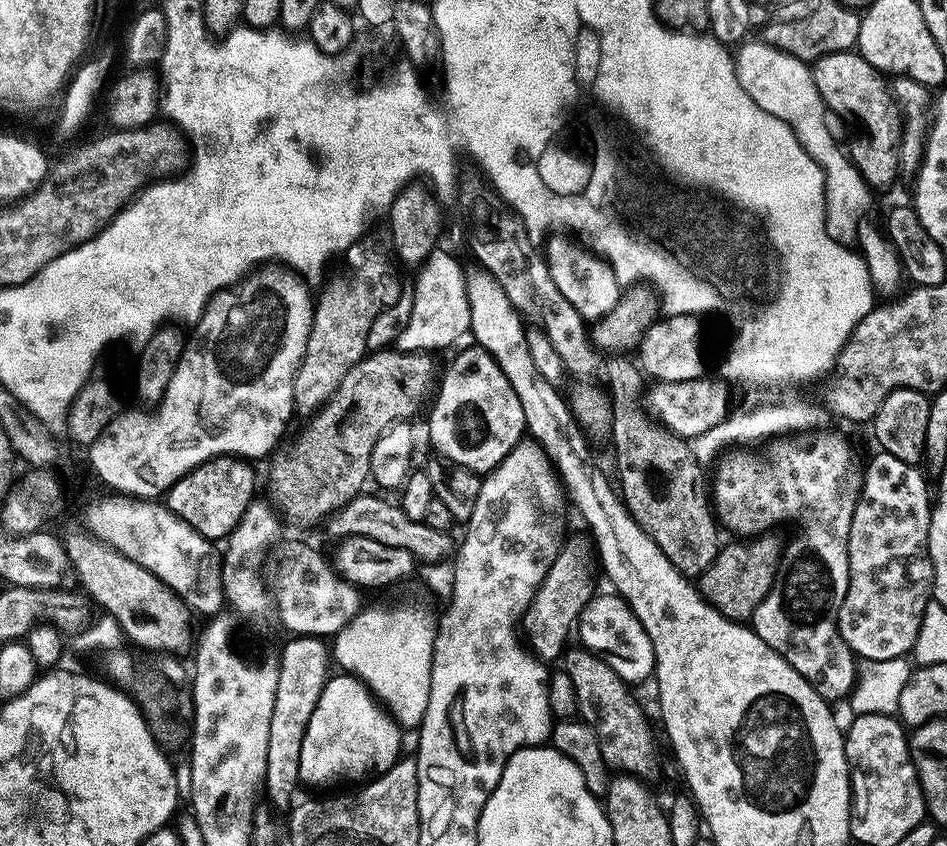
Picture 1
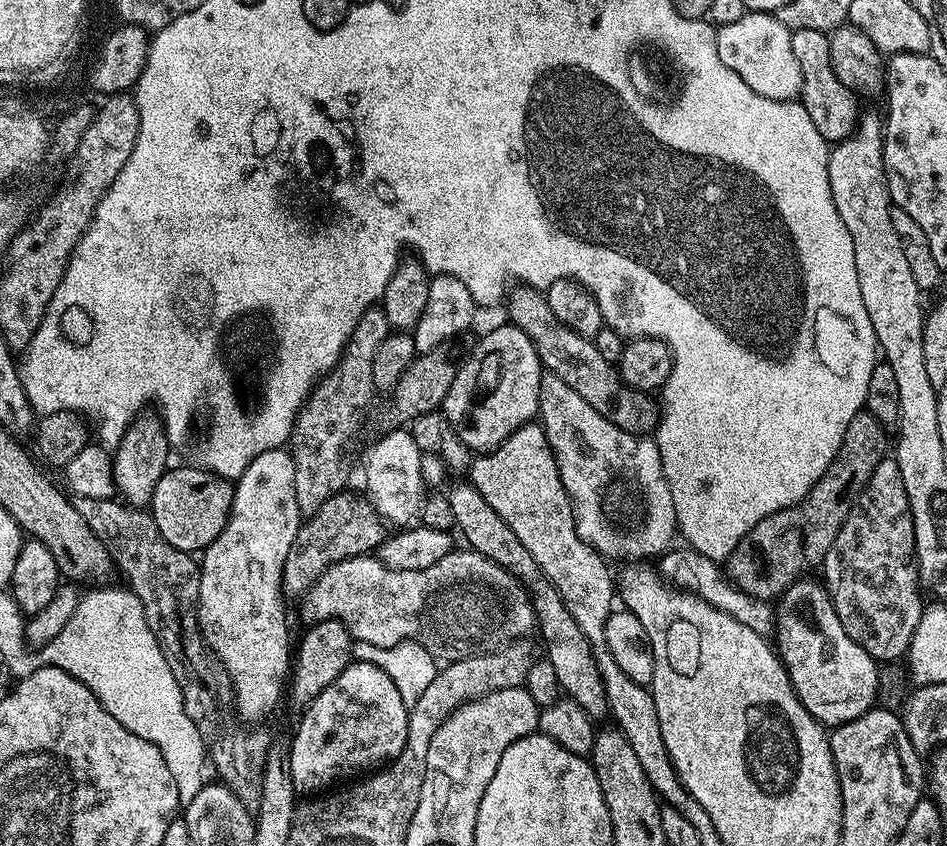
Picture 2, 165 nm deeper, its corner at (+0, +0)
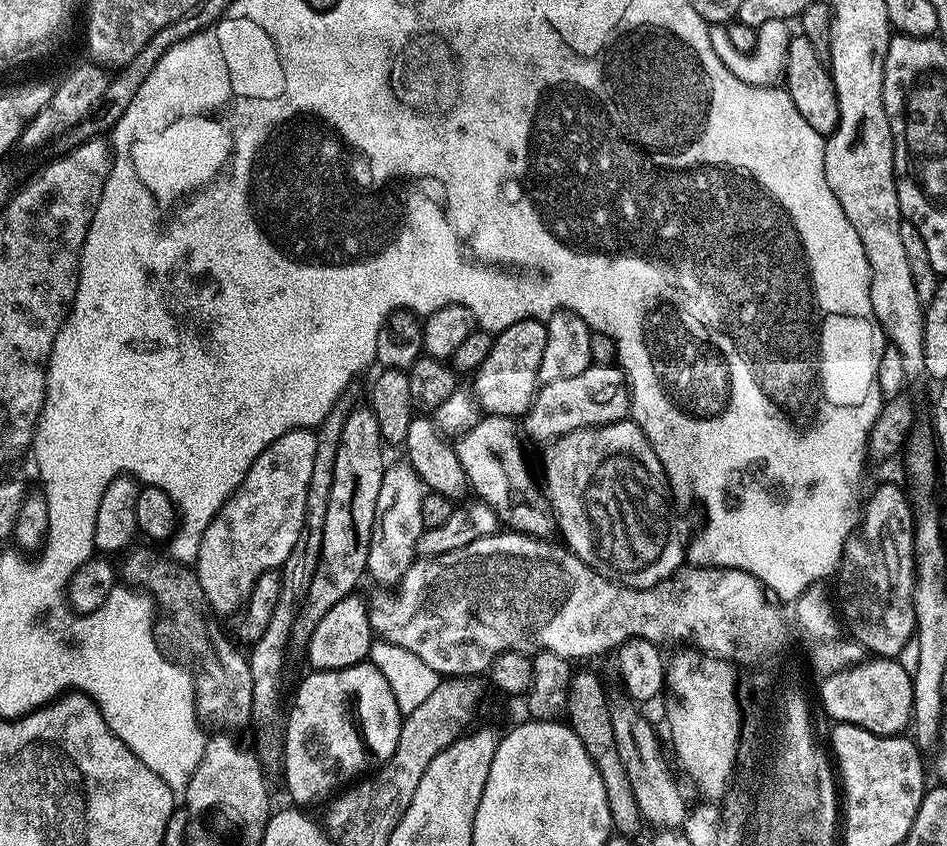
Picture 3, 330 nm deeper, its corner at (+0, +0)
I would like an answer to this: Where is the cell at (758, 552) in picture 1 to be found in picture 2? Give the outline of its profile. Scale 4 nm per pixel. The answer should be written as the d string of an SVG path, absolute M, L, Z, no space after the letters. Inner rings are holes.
M861 410L854 418L850 418L850 426L846 426L846 438L842 438L842 446L836 459L832 461L821 480L808 492L808 497L793 508L784 508L781 512L764 516L762 522L758 522L758 526L754 526L750 534L744 535L740 545L727 557L726 574L732 583L754 598L772 602L783 596L790 585L801 579L811 564L823 565L824 555L830 550L830 546L834 546L834 538L838 538L838 530L842 530L846 518L852 515L856 502L864 493L874 470L878 470L878 466L889 455L890 436L888 440L884 432L887 432L885 425L867 410Z

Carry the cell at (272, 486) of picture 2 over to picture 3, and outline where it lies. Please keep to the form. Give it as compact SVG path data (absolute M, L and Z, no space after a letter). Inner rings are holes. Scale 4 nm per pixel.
M306 428L282 434L258 454L246 478L206 526L194 571L213 613L239 613L247 605L254 582L262 574L279 569L294 550L306 514L306 490L314 470L317 443L317 433Z

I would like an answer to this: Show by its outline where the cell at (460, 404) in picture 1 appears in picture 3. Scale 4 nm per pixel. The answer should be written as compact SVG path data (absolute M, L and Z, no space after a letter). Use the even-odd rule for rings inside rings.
M519 320L493 339L486 362L474 373L474 400L481 413L489 416L520 418L527 413L536 397L542 354L546 350L548 325L543 320Z

